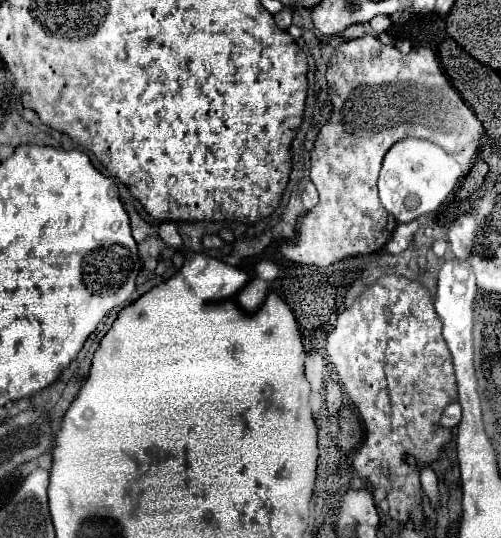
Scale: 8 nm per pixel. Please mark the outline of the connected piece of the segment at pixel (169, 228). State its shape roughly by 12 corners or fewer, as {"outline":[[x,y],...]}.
{"outline":[[162,222],[159,237],[171,247],[183,247],[178,223]]}

